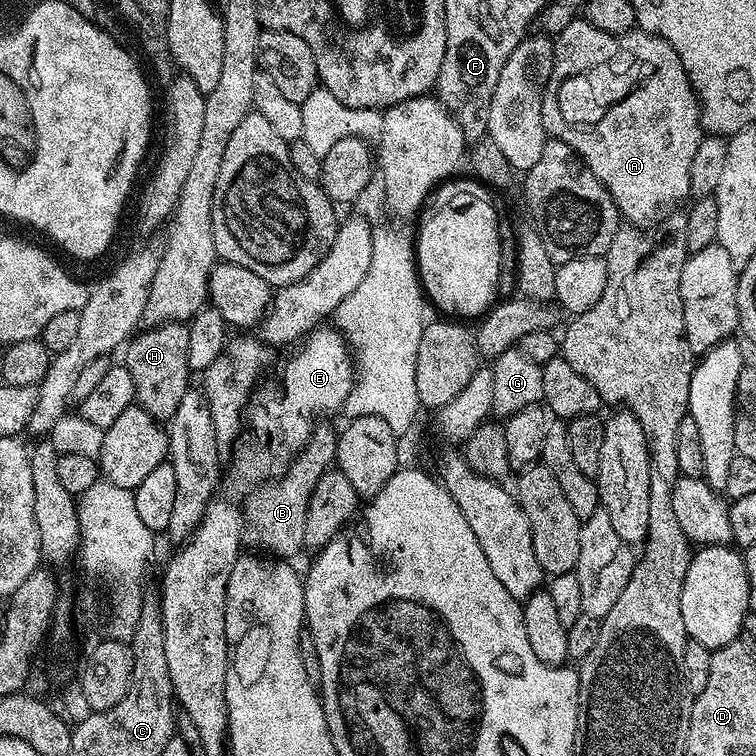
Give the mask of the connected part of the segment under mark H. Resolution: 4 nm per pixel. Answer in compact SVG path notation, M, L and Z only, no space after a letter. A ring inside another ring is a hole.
M172 321L170 323L158 324L147 327L133 335L123 349L124 367L134 379L135 403L151 417L161 422L171 421L174 412L185 394L190 390L188 376L191 375L189 366L189 344L190 334L188 324L183 321Z

